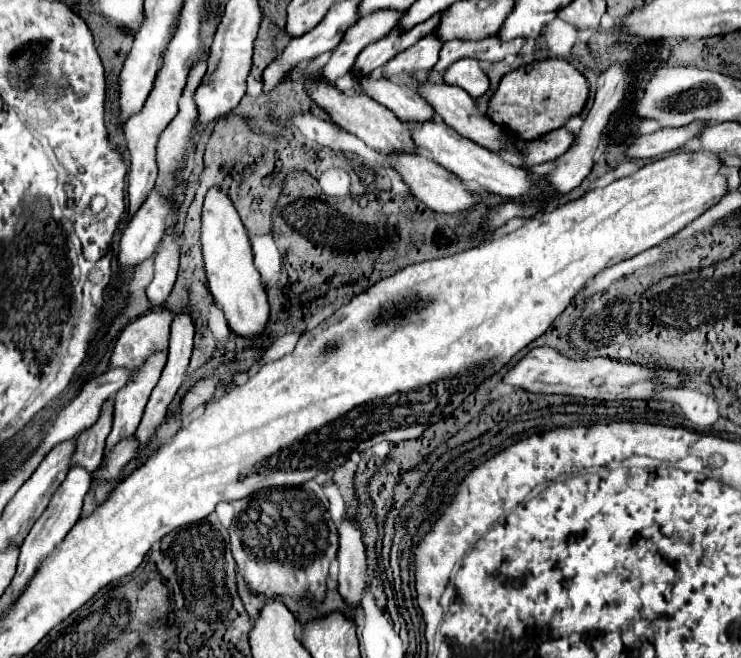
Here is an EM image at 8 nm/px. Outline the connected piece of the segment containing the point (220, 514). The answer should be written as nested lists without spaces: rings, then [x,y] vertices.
[[[229,502],[218,504],[215,511],[212,513],[216,513],[218,521],[220,521],[224,527],[232,525],[234,522],[234,515],[236,515],[232,503]]]

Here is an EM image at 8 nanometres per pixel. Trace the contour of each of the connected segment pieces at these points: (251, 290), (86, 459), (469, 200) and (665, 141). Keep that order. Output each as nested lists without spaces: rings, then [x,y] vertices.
[[[212,187],[204,197],[200,237],[202,237],[208,289],[214,295],[214,299],[222,305],[230,329],[242,337],[256,337],[266,329],[268,323],[268,313],[270,313],[268,297],[260,273],[254,267],[254,255],[250,249],[248,233],[230,197],[220,187]]]
[[[108,399],[100,411],[100,419],[80,433],[76,439],[76,449],[72,455],[72,467],[84,467],[86,471],[94,471],[104,457],[106,437],[112,427],[112,403],[114,399]]]
[[[390,153],[388,159],[390,159],[390,167],[402,177],[406,187],[410,189],[410,195],[414,195],[426,207],[430,207],[438,213],[456,213],[456,211],[464,211],[464,209],[470,209],[472,205],[476,205],[474,195],[466,187],[462,187],[462,181],[456,175],[452,175],[450,171],[446,171],[444,167],[440,167],[438,163],[430,161],[426,155]]]
[[[692,123],[690,127],[680,129],[658,129],[650,135],[638,137],[624,155],[628,159],[656,159],[658,155],[672,153],[680,147],[684,147],[690,139],[694,139],[706,125],[704,123]]]

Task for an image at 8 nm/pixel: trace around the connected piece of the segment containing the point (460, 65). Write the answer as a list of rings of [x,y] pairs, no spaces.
[[[458,59],[456,63],[452,63],[448,67],[448,71],[444,73],[444,81],[448,85],[462,87],[474,99],[484,95],[490,85],[488,77],[484,75],[484,71],[480,69],[476,59]]]

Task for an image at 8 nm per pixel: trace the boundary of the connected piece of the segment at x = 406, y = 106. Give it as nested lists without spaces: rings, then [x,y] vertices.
[[[360,71],[356,73],[356,79],[360,79],[360,89],[368,97],[378,101],[386,109],[390,109],[400,121],[416,119],[422,123],[422,121],[436,119],[432,107],[416,91],[420,81],[415,76],[405,85],[399,85],[399,77],[395,80],[388,79],[388,77],[372,79],[372,75],[364,75]]]

